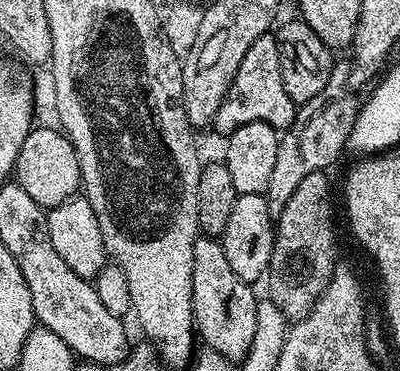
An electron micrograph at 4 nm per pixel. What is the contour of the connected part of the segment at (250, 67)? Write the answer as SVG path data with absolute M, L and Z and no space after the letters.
M269 33L257 38L252 48L248 48L248 56L244 56L244 64L240 64L212 126L213 129L229 132L240 128L242 124L263 122L281 132L292 124L295 109L288 92L284 92L284 80L280 76L278 39L273 33Z

